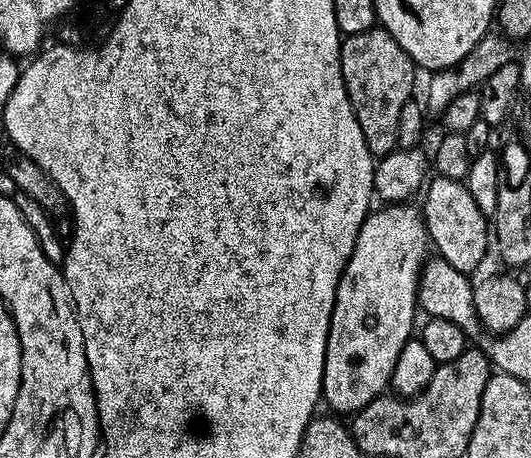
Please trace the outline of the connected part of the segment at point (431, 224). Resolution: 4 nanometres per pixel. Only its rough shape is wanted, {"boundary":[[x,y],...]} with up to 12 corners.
{"boundary":[[431,178],[421,199],[433,250],[473,273],[491,250],[465,182]]}

